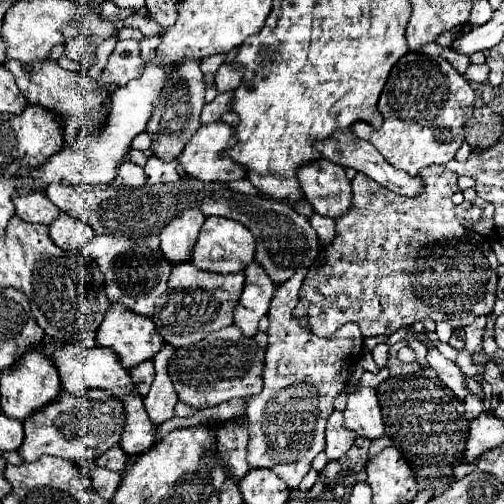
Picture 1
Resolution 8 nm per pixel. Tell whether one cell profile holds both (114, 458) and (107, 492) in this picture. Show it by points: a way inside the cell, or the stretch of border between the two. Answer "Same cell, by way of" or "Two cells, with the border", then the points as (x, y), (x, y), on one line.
Two cells, with the border (96, 466), (99, 466), (100, 468), (107, 468), (108, 470), (114, 472), (122, 473)

